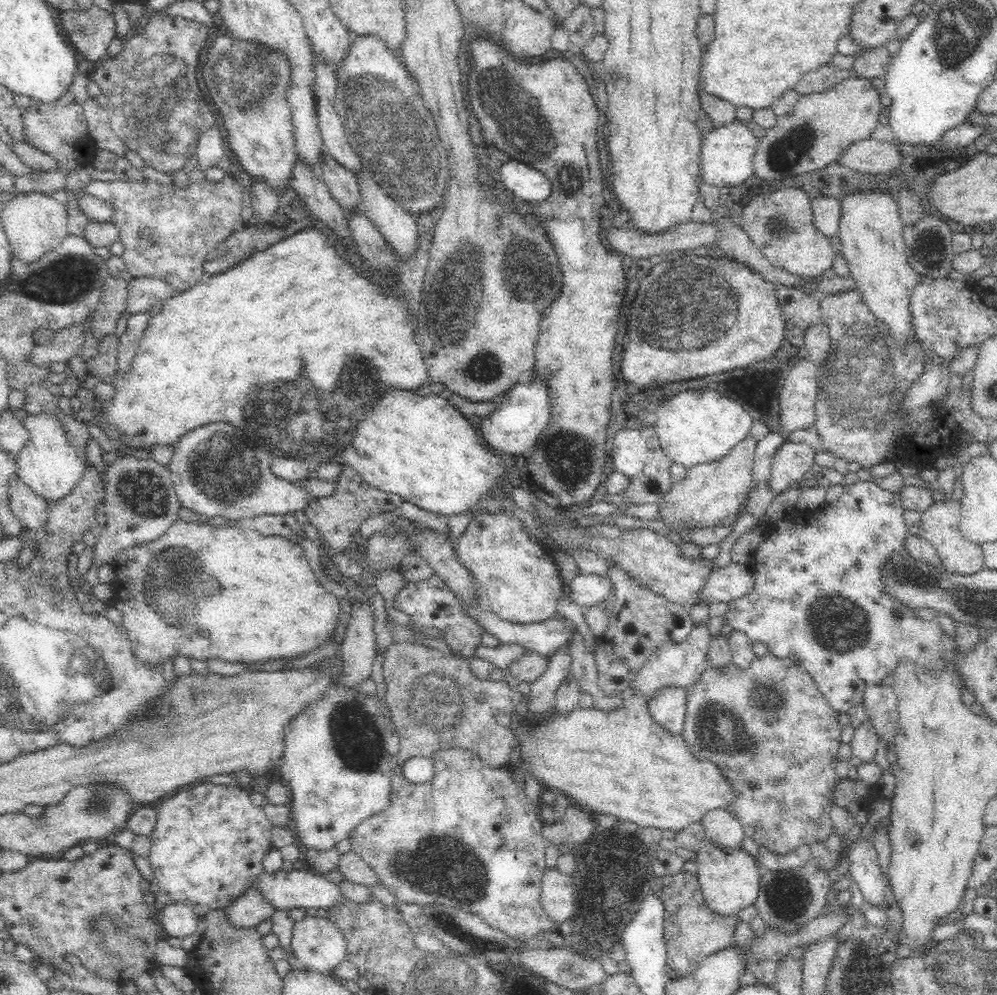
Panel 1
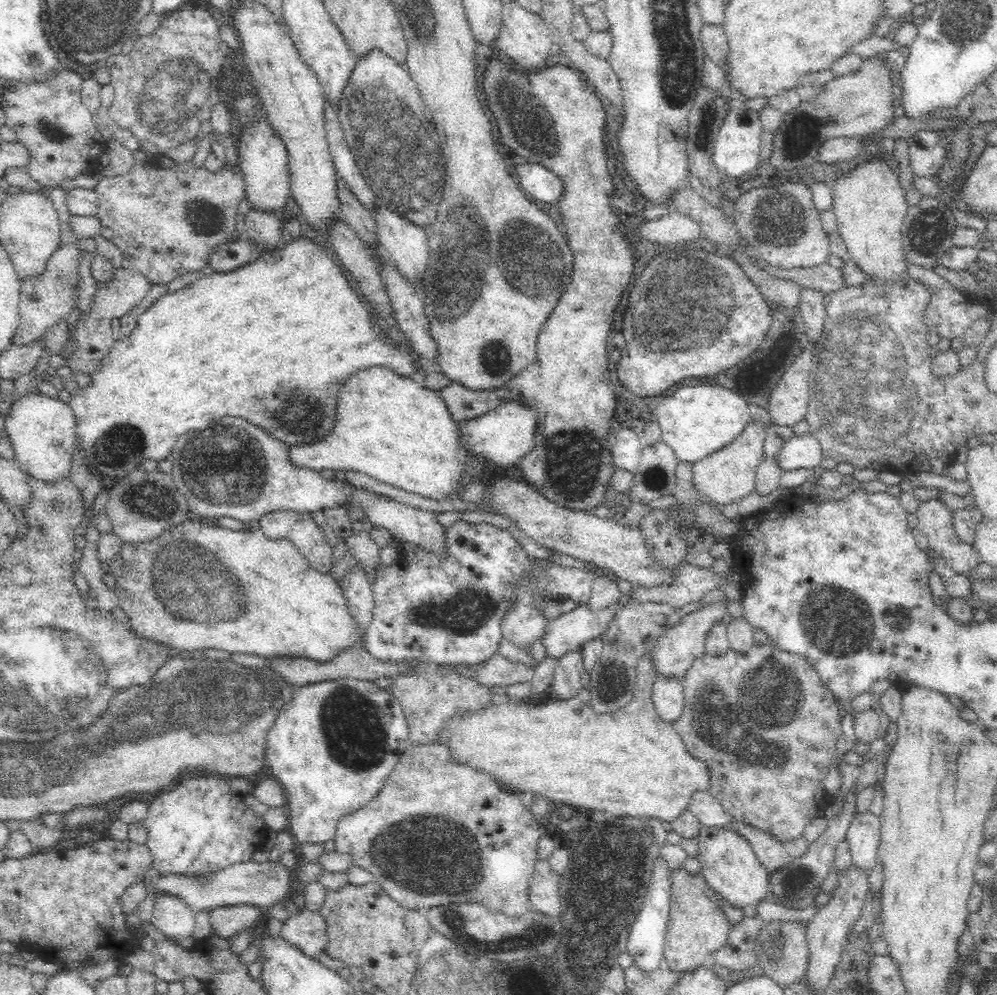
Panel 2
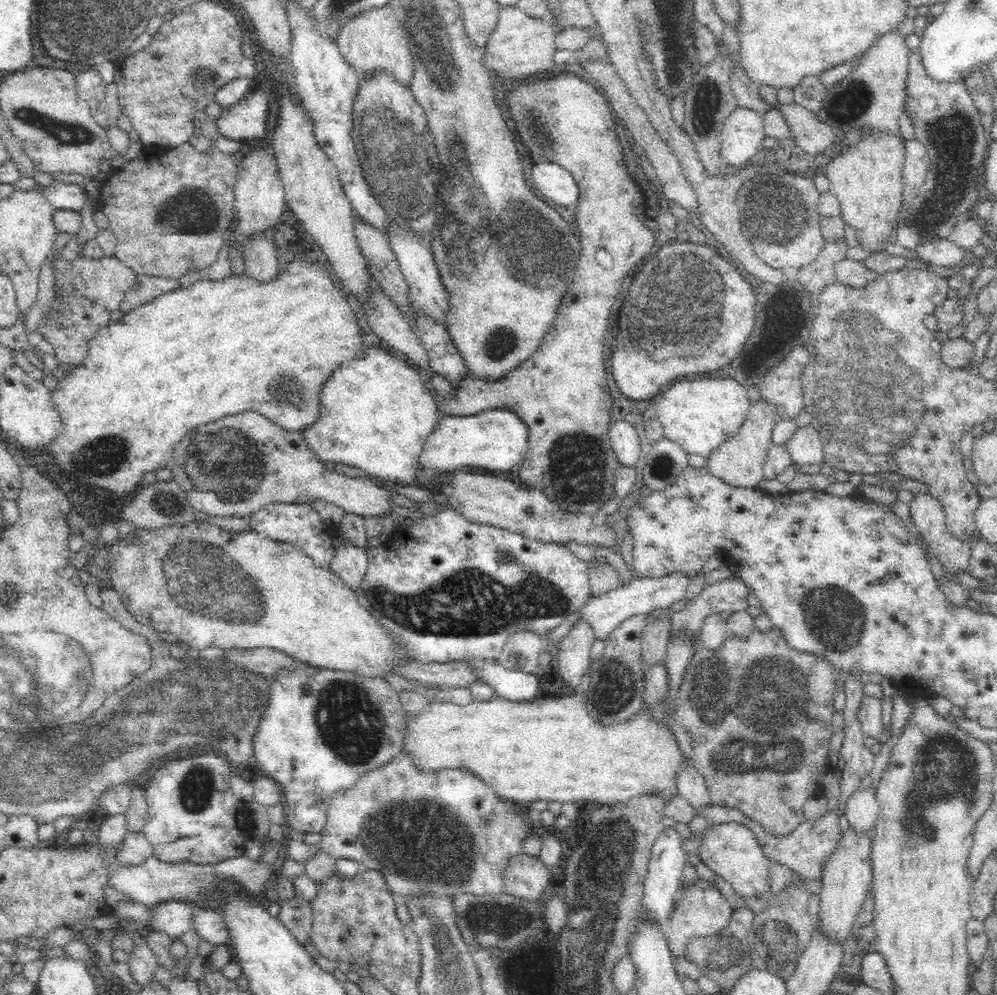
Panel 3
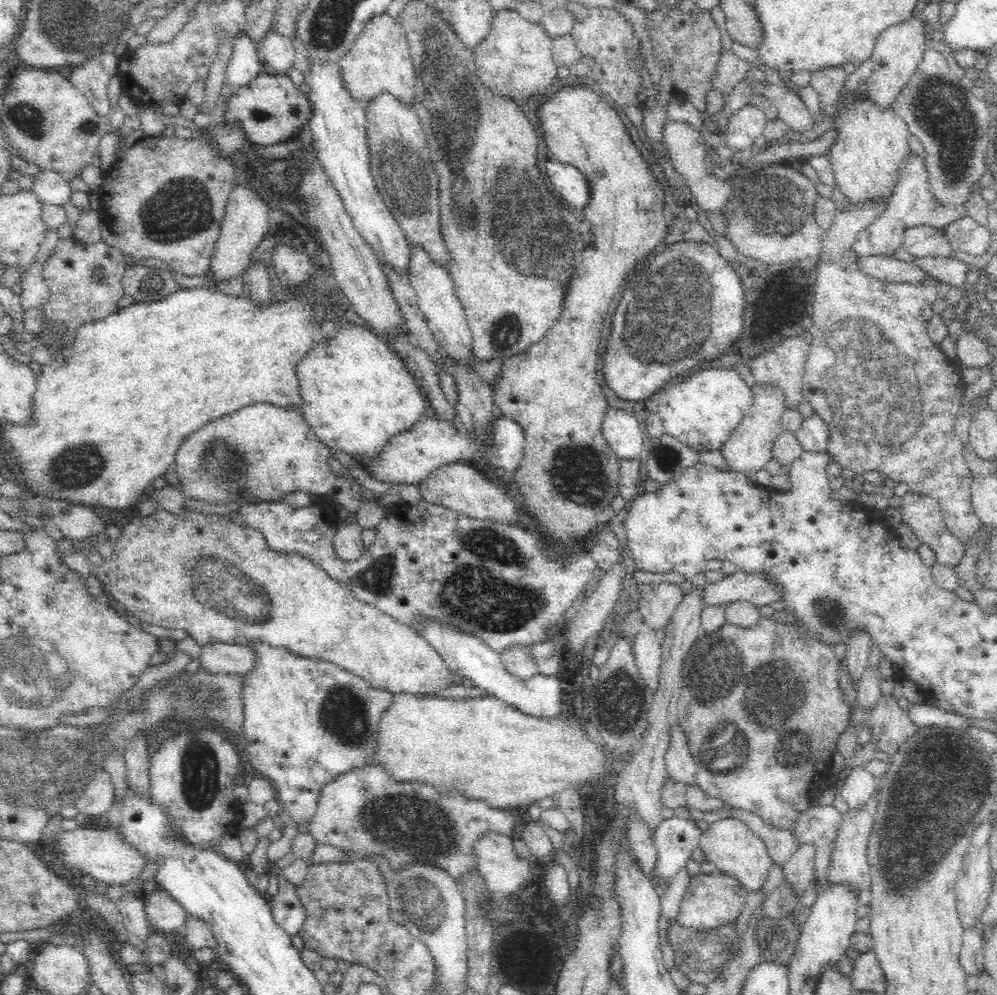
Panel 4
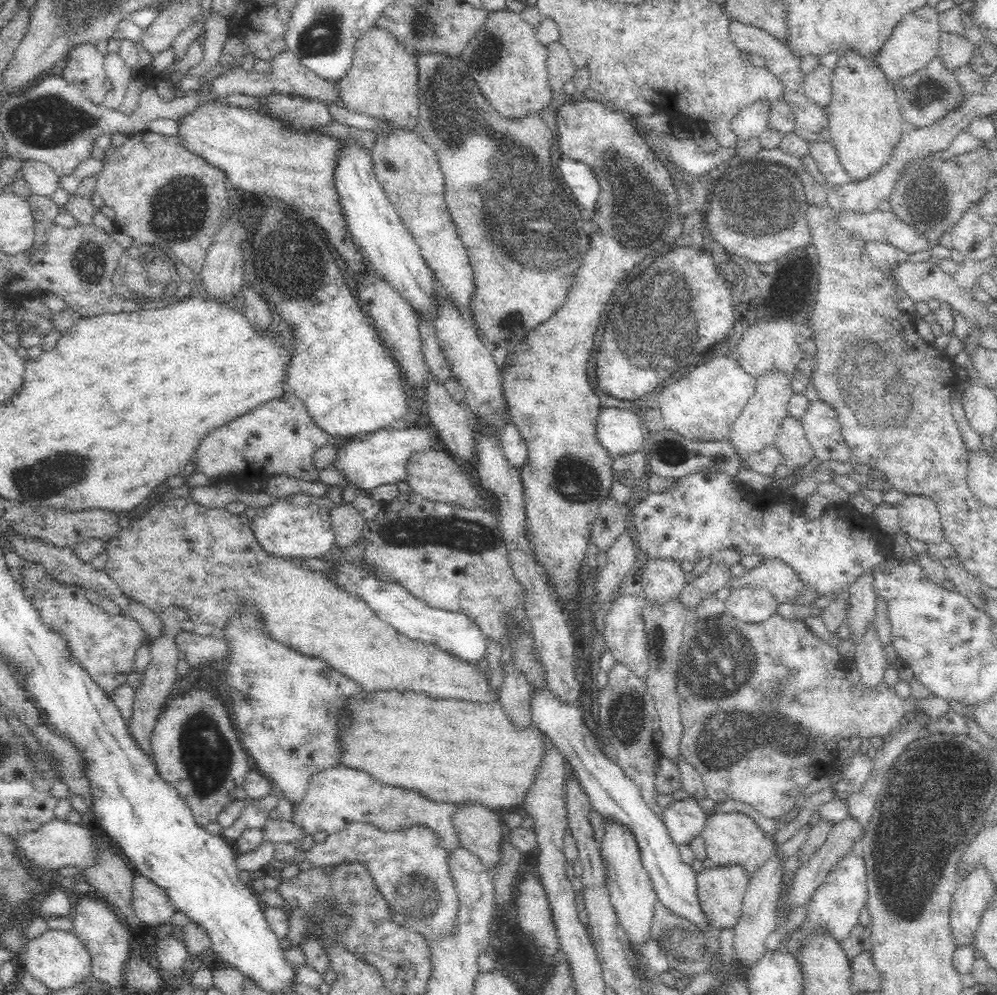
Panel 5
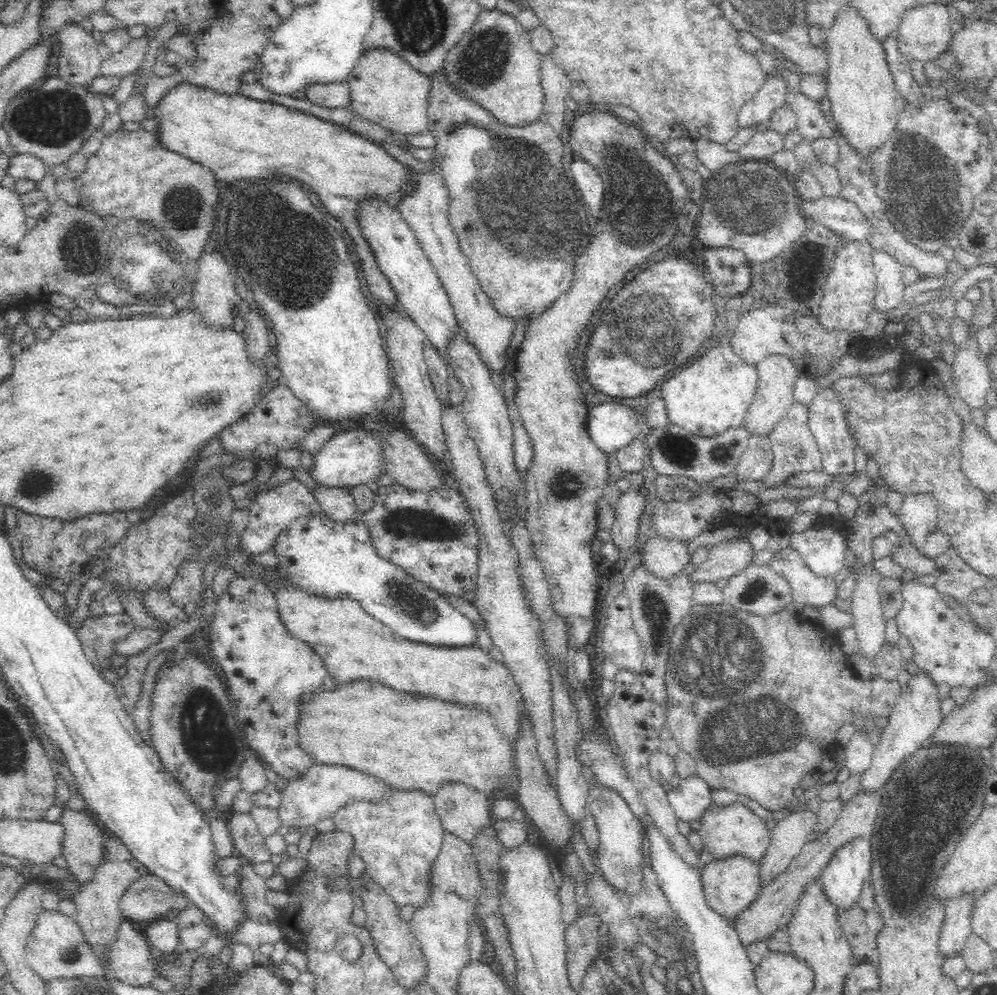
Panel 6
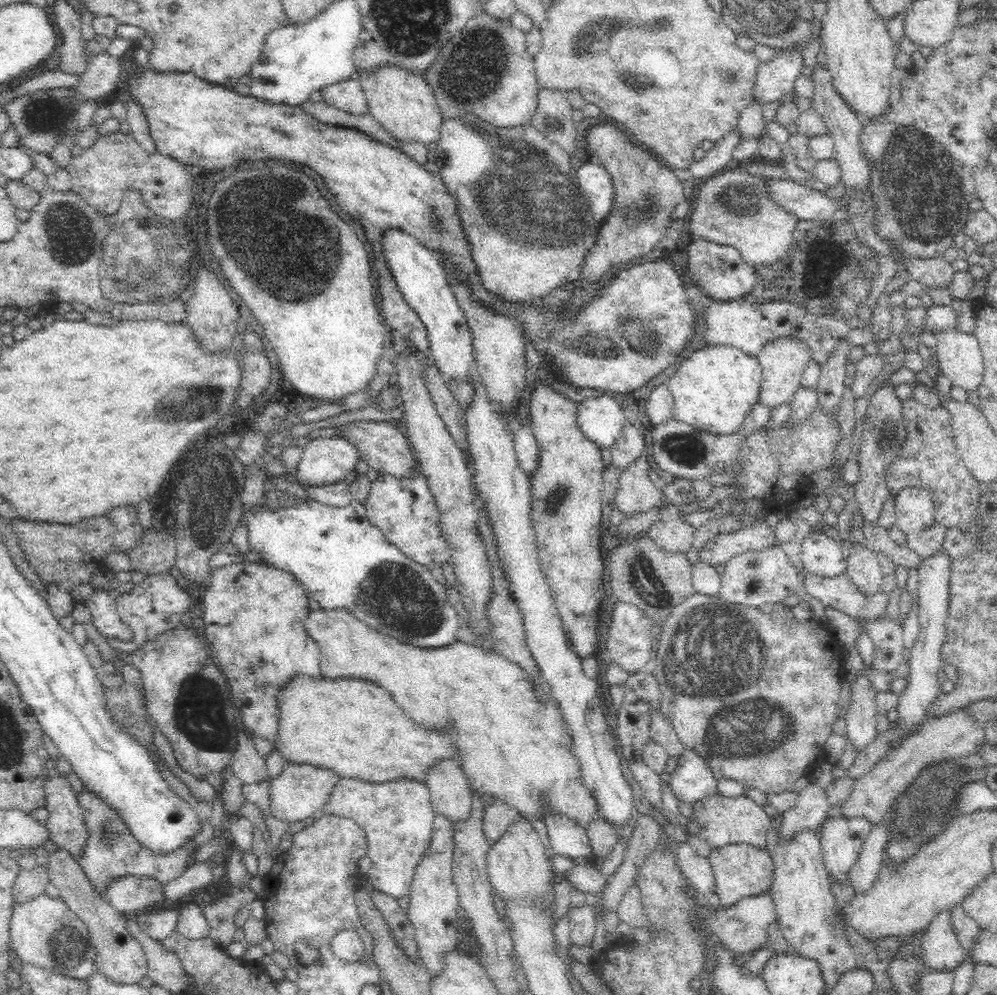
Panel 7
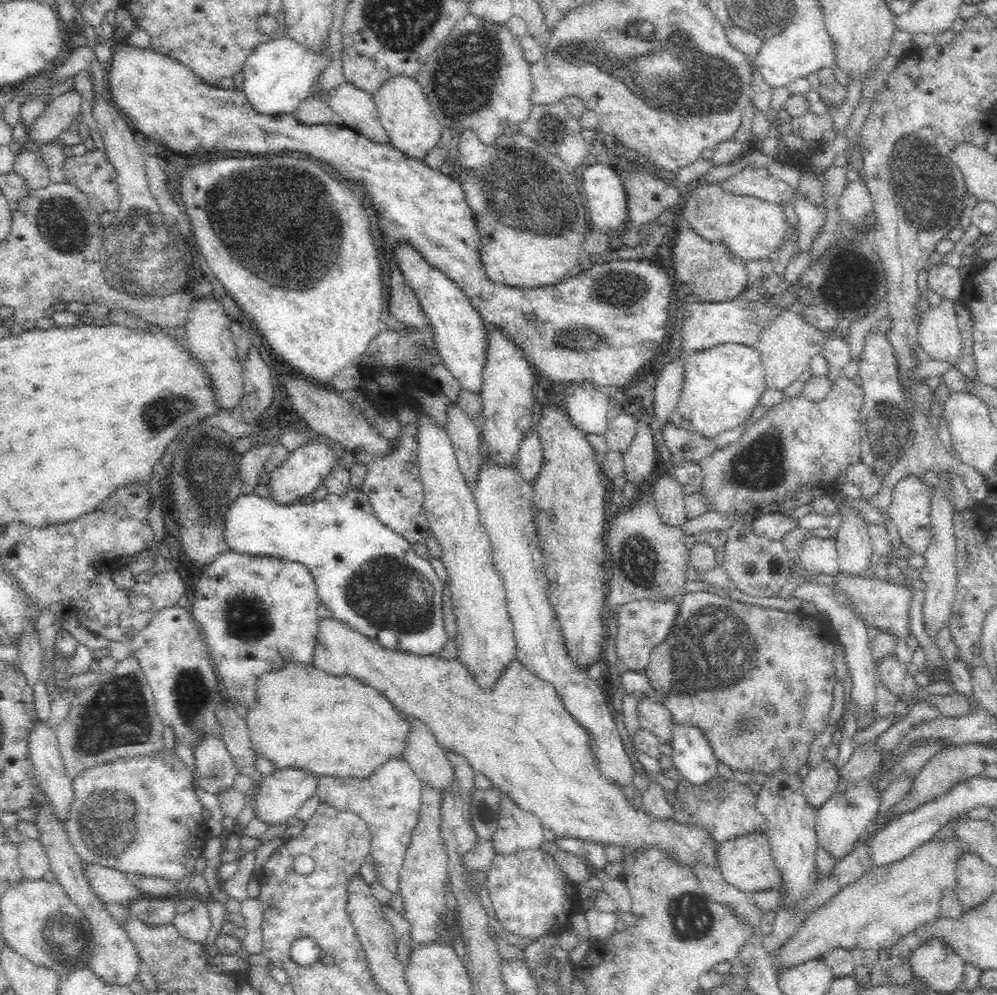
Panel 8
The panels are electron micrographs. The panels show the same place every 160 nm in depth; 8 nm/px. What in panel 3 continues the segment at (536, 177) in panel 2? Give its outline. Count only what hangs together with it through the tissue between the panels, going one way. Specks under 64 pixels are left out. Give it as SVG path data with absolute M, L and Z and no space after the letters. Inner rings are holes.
M555 162L536 164L530 176L530 184L544 198L550 198L562 206L577 206L581 190L573 174L556 166Z

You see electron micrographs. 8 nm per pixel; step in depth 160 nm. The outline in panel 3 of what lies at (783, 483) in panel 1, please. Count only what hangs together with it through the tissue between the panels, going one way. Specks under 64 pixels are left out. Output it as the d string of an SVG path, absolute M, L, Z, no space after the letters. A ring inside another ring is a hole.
M811 422L798 427L794 436L784 445L790 451L794 463L812 465L823 460L824 443Z

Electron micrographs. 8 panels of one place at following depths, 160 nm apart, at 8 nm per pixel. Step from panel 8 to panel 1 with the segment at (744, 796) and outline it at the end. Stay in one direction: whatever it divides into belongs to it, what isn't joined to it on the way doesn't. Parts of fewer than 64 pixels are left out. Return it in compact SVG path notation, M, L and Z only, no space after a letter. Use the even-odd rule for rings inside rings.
M712 839L702 840L697 852L697 877L709 907L718 914L737 915L743 908L754 905L761 889L763 871L755 855L742 846L722 846Z

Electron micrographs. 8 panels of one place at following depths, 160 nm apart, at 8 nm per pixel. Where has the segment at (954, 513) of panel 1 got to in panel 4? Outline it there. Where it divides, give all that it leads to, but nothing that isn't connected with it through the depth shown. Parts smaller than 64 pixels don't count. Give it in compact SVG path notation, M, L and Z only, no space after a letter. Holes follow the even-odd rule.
M908 491L899 505L901 519L910 526L921 544L928 544L935 554L935 560L952 567L965 555L965 548L950 534L943 521L941 507L932 497Z

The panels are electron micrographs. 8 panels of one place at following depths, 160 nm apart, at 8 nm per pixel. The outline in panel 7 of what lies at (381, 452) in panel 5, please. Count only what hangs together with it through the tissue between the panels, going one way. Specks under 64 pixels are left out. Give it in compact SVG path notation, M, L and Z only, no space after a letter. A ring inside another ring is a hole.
M318 437L302 447L294 478L303 488L336 482L354 470L358 459L358 452L346 440Z

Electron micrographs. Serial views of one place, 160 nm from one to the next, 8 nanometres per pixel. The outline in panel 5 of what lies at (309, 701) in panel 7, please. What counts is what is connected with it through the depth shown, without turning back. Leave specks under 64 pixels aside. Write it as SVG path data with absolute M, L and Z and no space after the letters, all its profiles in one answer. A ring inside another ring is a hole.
M376 690L375 692L360 692L354 694L352 698L346 700L344 704L344 712L340 714L342 722L338 722L337 718L337 739L336 748L339 749L339 764L340 767L362 770L368 773L374 780L390 786L404 786L406 790L420 793L422 796L433 800L434 802L454 803L460 800L471 800L472 802L483 802L488 808L502 809L513 807L521 804L524 800L526 790L530 786L530 782L534 780L539 761L543 754L543 746L540 745L541 732L534 727L519 732L507 715L503 712L499 702L492 704L480 704L474 702L460 701L457 699L438 699L430 697L422 691L412 690Z

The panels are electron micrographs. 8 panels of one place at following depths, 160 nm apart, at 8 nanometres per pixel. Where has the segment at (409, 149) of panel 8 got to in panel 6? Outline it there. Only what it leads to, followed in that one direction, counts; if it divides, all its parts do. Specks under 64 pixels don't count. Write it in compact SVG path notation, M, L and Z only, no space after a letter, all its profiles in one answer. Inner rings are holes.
M371 50L371 53L358 59L346 80L351 88L351 109L402 137L429 133L428 109L433 89L432 78L432 75L414 70L390 51Z

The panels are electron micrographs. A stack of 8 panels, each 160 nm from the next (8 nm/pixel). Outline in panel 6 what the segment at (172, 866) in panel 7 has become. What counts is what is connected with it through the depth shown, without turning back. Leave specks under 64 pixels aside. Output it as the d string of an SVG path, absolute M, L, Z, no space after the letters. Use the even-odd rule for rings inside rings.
M84 804L82 808L90 818L93 825L101 833L102 852L100 852L100 862L96 864L92 876L81 886L81 893L78 893L75 900L76 914L74 918L82 927L85 937L92 945L93 951L101 959L104 958L104 948L114 940L114 932L118 928L118 920L123 918L118 911L118 898L126 890L130 882L139 879L141 876L150 875L151 872L137 858L133 857L132 851L112 830L108 829L97 814L91 810L90 806ZM94 818L94 821L93 821ZM98 824L98 826L97 826ZM100 826L100 828L99 828Z

